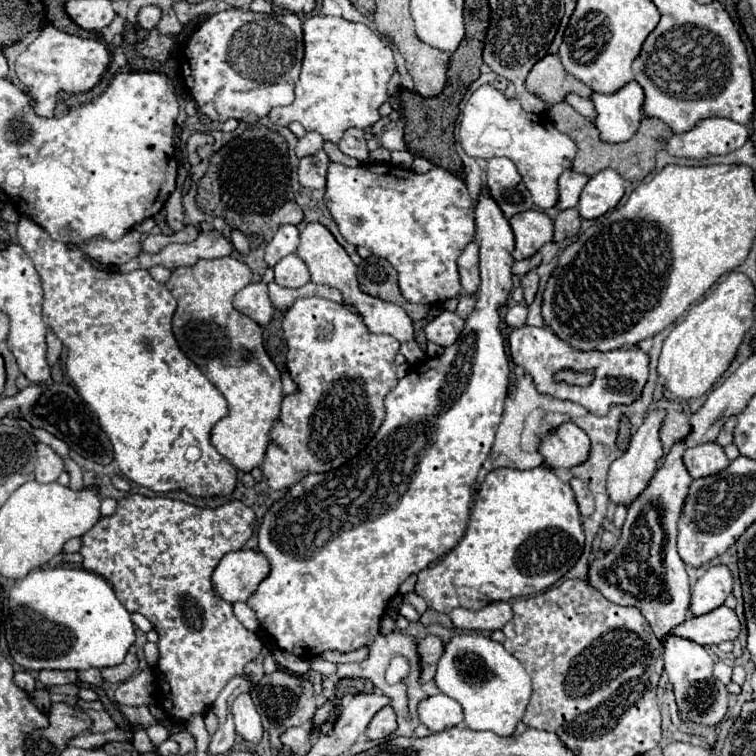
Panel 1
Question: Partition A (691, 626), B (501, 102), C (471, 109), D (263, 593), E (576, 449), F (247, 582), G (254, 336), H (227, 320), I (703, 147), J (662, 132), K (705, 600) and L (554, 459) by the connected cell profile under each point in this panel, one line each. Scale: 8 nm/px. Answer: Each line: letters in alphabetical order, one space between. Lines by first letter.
A
B C
D
E L
F
G H
I
J
K

